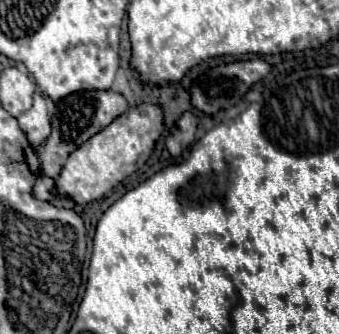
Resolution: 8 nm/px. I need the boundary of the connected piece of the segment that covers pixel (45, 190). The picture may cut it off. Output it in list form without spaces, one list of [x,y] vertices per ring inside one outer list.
[[[38,176],[36,184],[34,184],[34,198],[44,200],[44,202],[54,202],[54,200],[66,200],[66,196],[58,196],[52,194],[54,188],[54,180],[48,176]]]

